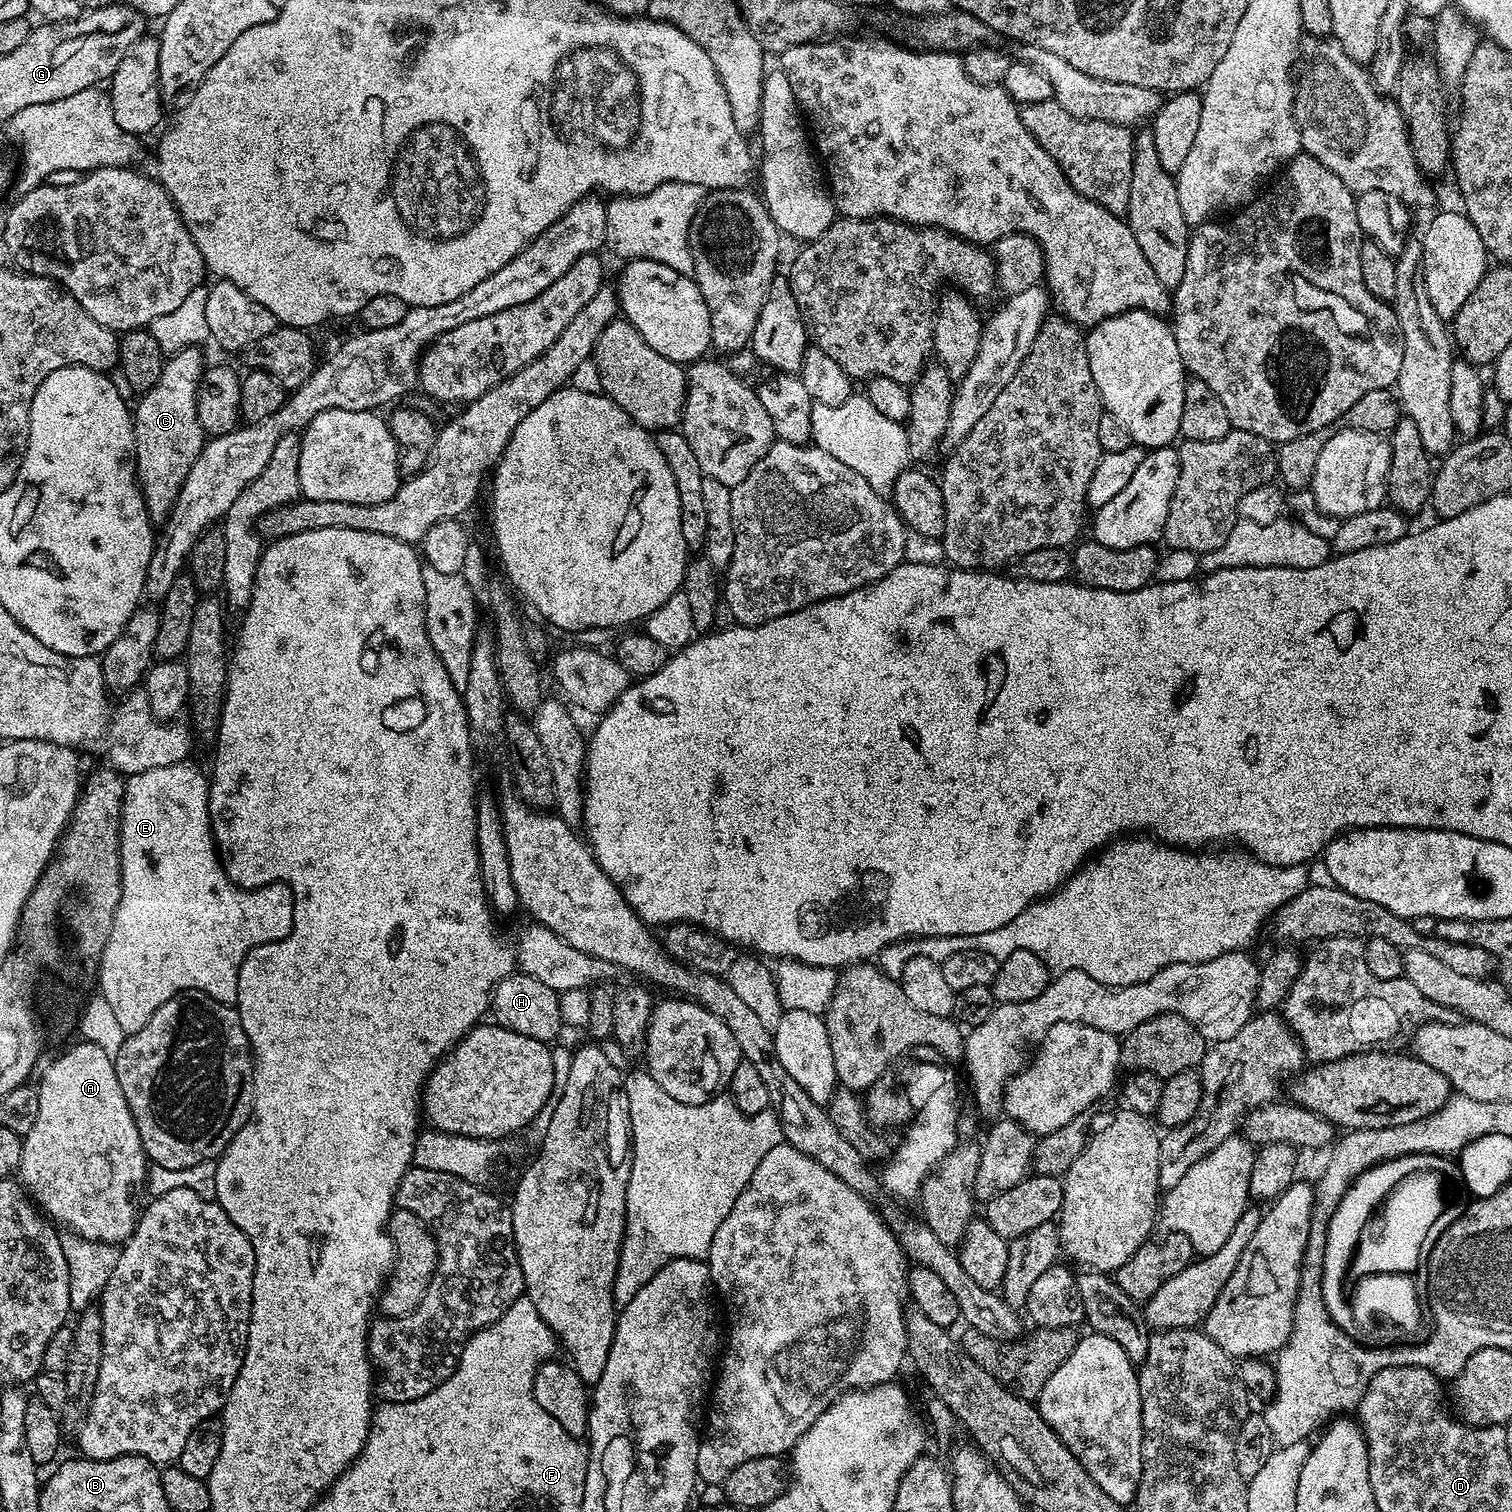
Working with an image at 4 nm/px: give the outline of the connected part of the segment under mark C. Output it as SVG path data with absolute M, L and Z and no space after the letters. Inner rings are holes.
M199 347L180 349L164 361L164 369L149 392L134 404L136 429L136 478L153 525L160 526L172 512L172 504L190 474L190 466L206 443L206 433L198 422L196 395L204 376L206 361Z

